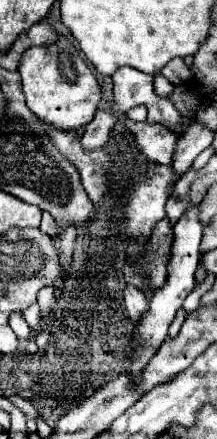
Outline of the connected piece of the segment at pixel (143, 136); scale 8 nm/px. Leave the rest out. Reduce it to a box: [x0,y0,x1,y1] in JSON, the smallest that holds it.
[126,120,178,164]

